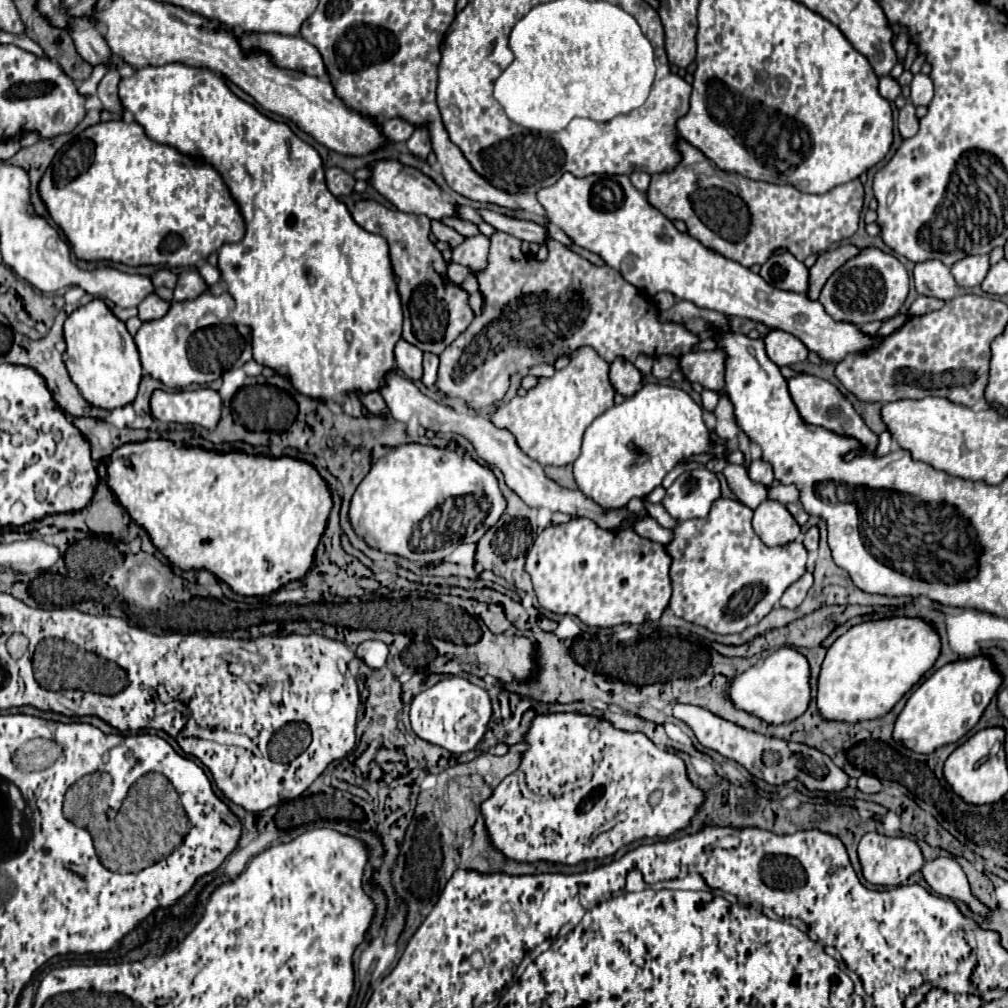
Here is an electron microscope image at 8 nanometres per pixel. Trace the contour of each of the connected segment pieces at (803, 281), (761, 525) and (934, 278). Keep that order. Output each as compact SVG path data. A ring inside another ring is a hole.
M791 253L769 257L761 265L759 275L775 289L807 293L807 267L797 261Z
M763 501L753 515L753 529L765 545L785 545L801 535L801 527L777 501Z
M937 259L915 263L913 279L915 279L915 289L919 295L949 301L957 293L957 285L955 285L955 279L951 277L949 267L945 267Z

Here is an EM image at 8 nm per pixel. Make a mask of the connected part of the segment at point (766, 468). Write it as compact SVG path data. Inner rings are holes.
M755 459L749 467L749 479L755 483L761 483L765 487L769 487L773 483L773 473L771 473L771 465L767 465L765 461Z

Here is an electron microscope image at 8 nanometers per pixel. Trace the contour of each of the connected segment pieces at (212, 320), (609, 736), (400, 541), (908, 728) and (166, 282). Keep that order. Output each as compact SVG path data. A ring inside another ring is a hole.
M227 291L219 297L203 293L195 301L171 303L165 317L141 325L135 335L135 345L145 375L159 379L169 389L207 385L225 371L251 361L251 329L241 323L235 301Z
M579 713L539 715L527 735L529 749L519 769L505 777L481 805L491 843L515 861L551 861L577 865L585 859L603 859L641 837L667 837L689 825L703 793L685 775L685 763L659 747L643 733L627 733Z
M409 443L409 445L399 445L395 449L391 449L385 457L381 457L379 461L375 461L369 469L369 473L365 475L365 479L359 483L359 487L355 489L353 493L353 499L351 499L351 505L349 505L349 521L351 521L351 527L353 531L373 549L379 549L383 553L393 553L393 555L401 555L409 561L415 561L415 563L421 563L421 565L435 565L435 563L441 563L447 555L453 553L453 549L461 543L477 543L479 537L483 537L483 533L487 533L487 529L491 529L499 517L503 515L505 511L505 497L501 495L501 489L499 489L499 483L497 483L497 477L493 475L493 471L489 467L483 467L479 465L477 461L473 461L467 453L455 453L455 451L449 451L449 449L439 449L439 447L431 447L431 445L417 445L417 443ZM425 519L431 519L433 521L433 527L429 531L421 529L421 523Z
M973 657L947 663L937 669L929 679L925 679L907 699L903 711L895 721L891 737L903 743L907 749L925 755L933 753L943 745L955 743L975 727L989 701L995 697L999 685L1001 675L993 669L989 657Z
M161 269L153 275L153 285L155 287L169 287L169 289L175 289L177 285L177 273L169 271L169 269Z

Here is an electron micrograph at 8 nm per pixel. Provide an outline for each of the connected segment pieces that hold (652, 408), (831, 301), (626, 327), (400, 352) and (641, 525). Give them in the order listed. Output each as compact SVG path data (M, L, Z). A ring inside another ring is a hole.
M645 383L635 395L625 397L621 405L613 405L585 431L583 451L573 463L573 475L583 495L591 497L605 509L619 509L633 497L645 497L661 485L663 477L681 461L699 453L727 455L723 443L711 445L709 429L703 421L703 409L683 391L659 383ZM635 441L639 449L655 453L647 461L639 461L639 453L631 453L627 445Z
M861 247L855 257L841 265L825 283L819 303L841 323L863 325L869 321L885 321L897 315L909 293L909 275L903 263L879 247Z
M495 231L491 235L487 267L475 273L485 307L481 315L477 315L471 321L467 331L441 353L441 363L437 371L437 389L441 393L445 393L447 397L459 397L475 413L491 417L507 393L509 381L505 379L509 379L515 373L513 369L529 369L533 365L553 363L559 355L569 357L573 351L581 347L593 347L599 353L599 357L611 363L615 357L635 361L639 353L649 357L681 357L685 353L691 353L693 347L699 345L699 337L687 331L683 323L659 321L657 305L651 299L647 303L643 293L639 293L639 289L635 289L633 285L627 285L623 277L615 273L615 269L593 265L585 257L571 253L561 241L553 237L547 241L547 249L547 259L539 261L535 257L523 255L521 239L501 231Z
M403 339L395 347L395 363L407 379L413 379L413 381L421 379L421 375L423 375L421 359L423 359L423 351Z
M651 516L633 526L633 530L641 537L666 545L673 538L673 531L661 527Z

